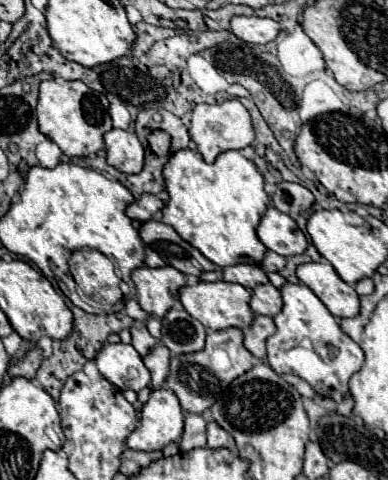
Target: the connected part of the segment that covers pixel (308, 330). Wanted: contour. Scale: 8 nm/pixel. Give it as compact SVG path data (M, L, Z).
M285 283L281 287L283 309L273 317L277 333L267 339L267 361L279 375L293 373L305 379L321 397L343 401L347 383L363 363L361 347L347 337L327 307L303 285Z

